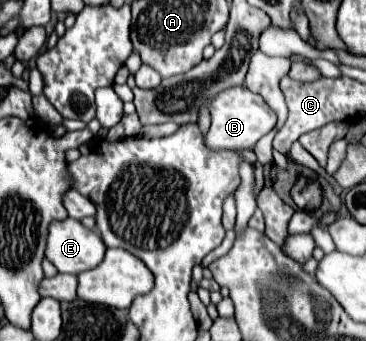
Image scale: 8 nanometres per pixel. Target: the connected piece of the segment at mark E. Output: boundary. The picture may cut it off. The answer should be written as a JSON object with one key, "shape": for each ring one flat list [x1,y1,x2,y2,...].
{"shape":[[75,219,55,221,47,235,45,257,57,267,59,273,81,273,97,267,103,261,105,245,97,231,85,229]]}

